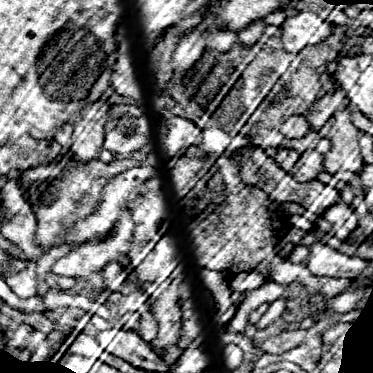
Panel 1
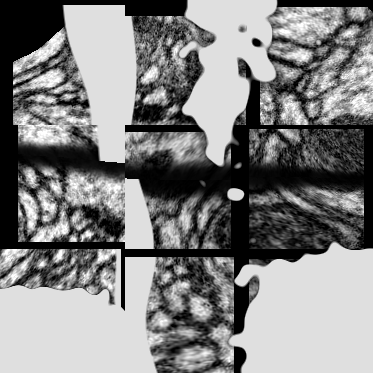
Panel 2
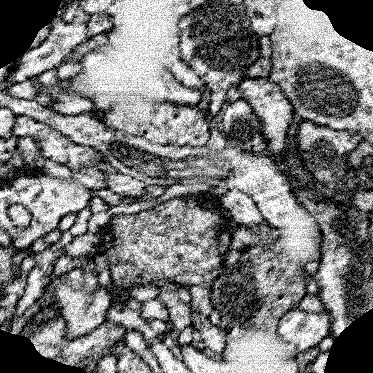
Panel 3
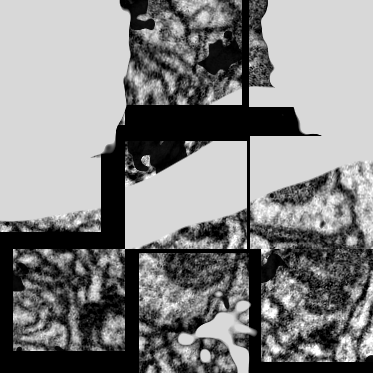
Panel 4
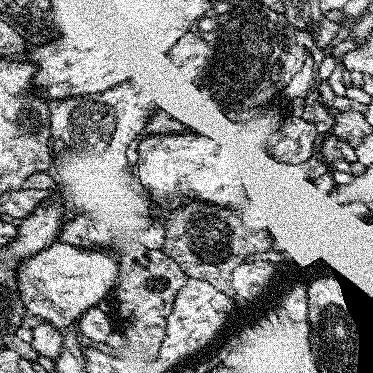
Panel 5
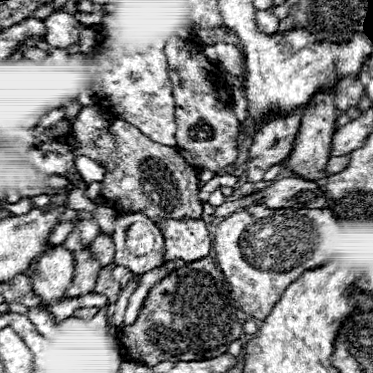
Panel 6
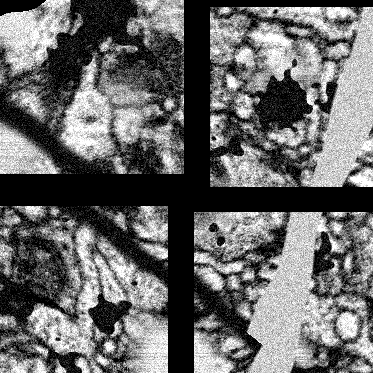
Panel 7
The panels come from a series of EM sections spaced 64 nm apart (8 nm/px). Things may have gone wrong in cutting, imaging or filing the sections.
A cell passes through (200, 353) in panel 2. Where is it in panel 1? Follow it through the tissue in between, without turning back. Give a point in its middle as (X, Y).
(363, 122)

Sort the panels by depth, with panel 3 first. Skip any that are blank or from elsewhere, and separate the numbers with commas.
3, 7, 1, 2, 4, 6, 5

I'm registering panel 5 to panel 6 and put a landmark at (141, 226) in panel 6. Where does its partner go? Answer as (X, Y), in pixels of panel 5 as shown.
(284, 159)

